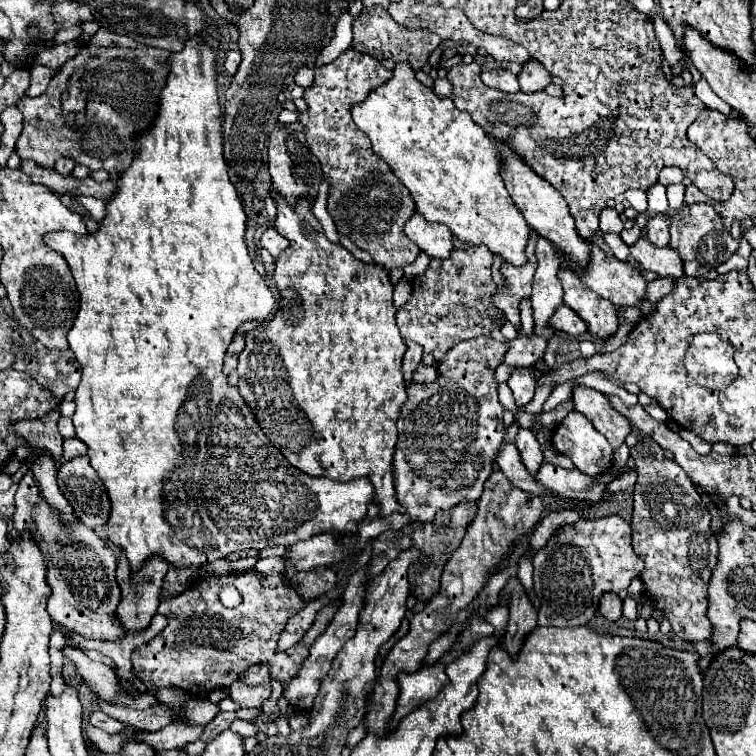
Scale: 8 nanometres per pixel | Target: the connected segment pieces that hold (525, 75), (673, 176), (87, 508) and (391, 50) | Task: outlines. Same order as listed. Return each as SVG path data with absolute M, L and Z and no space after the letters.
M527 60L527 64L521 64L519 72L519 84L523 92L539 92L547 84L551 84L551 74L545 70L545 66L539 60Z
M663 168L661 170L661 174L659 174L659 180L663 182L663 184L677 184L677 182L681 182L685 176L683 176L683 172L679 170L679 168Z
M81 456L63 462L57 478L59 478L59 488L73 506L77 518L87 528L93 530L107 528L111 502L107 490L103 488L103 482L89 464L89 458Z
M373 6L373 8L363 8L359 18L353 20L353 50L359 52L367 52L375 58L389 58L393 62L409 62L413 70L419 70L423 64L427 64L429 54L439 46L441 38L433 32L427 30L407 30L401 24L397 24L389 12L381 6Z

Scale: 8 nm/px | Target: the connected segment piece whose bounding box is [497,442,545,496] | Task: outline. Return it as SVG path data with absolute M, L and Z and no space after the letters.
M509 442L501 448L501 452L497 456L497 462L499 462L501 472L511 480L513 486L517 486L521 490L527 490L531 494L537 494L537 496L545 496L545 488L539 488L539 484L535 484L535 480L527 472L515 442Z

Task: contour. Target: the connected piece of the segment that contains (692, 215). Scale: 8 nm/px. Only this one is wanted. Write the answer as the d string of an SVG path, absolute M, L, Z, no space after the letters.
M709 204L683 206L681 210L677 210L671 216L669 228L671 228L669 246L675 252L679 252L687 276L707 276L719 264L727 262L735 254L735 250L739 248L739 242L733 240L731 234L723 228L719 214Z

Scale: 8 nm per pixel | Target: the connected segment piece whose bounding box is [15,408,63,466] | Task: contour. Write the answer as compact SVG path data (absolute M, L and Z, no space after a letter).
M59 408L55 412L47 412L47 416L39 420L21 420L15 424L15 432L19 432L31 446L35 448L45 448L51 452L53 460L57 466L61 466L61 434L57 430L57 420L59 420Z

